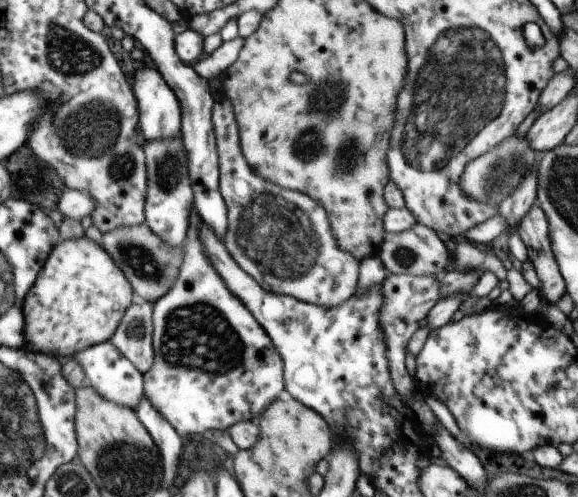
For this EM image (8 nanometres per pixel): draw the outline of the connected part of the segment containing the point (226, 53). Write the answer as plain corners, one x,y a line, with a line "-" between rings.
236,37
230,41
223,42
211,56
199,60
193,65
193,70
206,78
213,80
213,78
221,77
225,74
226,70
237,60
239,52
244,45
244,38

